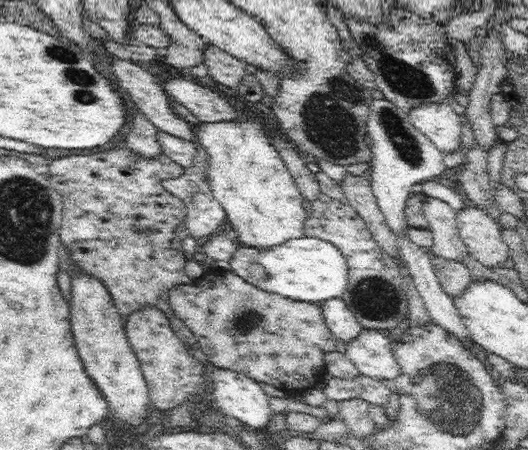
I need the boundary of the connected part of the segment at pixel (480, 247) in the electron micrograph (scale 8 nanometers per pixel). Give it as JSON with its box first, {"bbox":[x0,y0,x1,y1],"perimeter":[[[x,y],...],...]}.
{"bbox":[457,205,508,268],"perimeter":[[[469,205],[457,214],[458,231],[475,262],[497,268],[508,258],[500,228],[478,207]]]}

